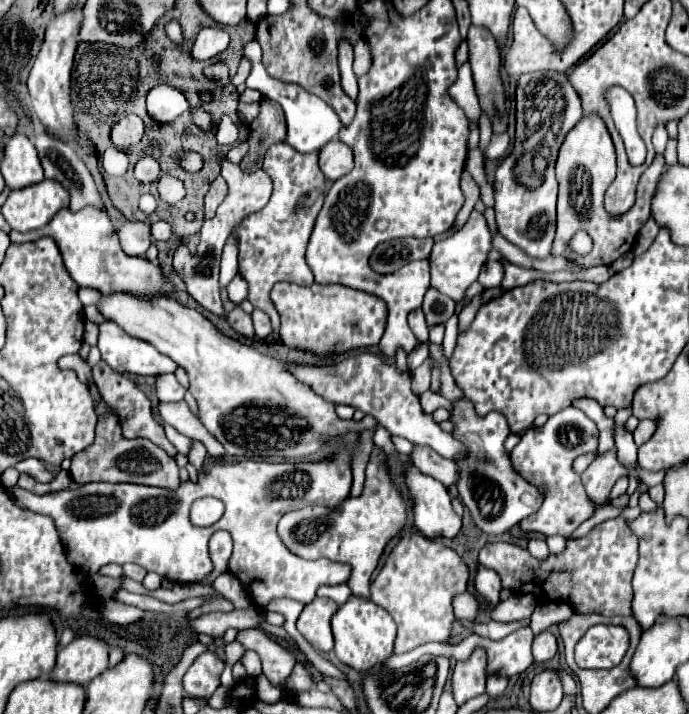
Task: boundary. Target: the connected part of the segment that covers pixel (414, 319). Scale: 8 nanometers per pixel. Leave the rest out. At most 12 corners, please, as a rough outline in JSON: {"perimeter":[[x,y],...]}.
{"perimeter":[[422,308],[408,316],[412,332],[428,340],[428,324]]}

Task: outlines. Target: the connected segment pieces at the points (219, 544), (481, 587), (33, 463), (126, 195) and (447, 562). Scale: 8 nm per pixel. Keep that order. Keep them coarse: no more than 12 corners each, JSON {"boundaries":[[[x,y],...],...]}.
{"boundaries":[[[226,531],[210,538],[214,572],[204,584],[212,584],[220,572],[228,570],[232,538]],[[486,566],[474,576],[480,600],[496,606],[500,602],[500,576]],[[26,458],[16,470],[30,474],[38,482],[50,482],[54,476],[40,460]],[[132,166],[124,178],[104,174],[114,208],[124,218],[150,224],[138,210],[142,192],[154,184],[136,182]],[[406,534],[370,584],[394,654],[446,642],[468,566]]]}

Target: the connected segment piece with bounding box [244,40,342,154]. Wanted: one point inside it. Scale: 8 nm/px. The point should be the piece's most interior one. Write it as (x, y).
(312, 123)

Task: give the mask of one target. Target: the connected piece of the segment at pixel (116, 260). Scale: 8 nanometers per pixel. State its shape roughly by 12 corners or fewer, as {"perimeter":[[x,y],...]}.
{"perimeter":[[96,206],[58,210],[52,236],[78,286],[104,294],[172,294],[146,258],[126,256],[108,214]]}

